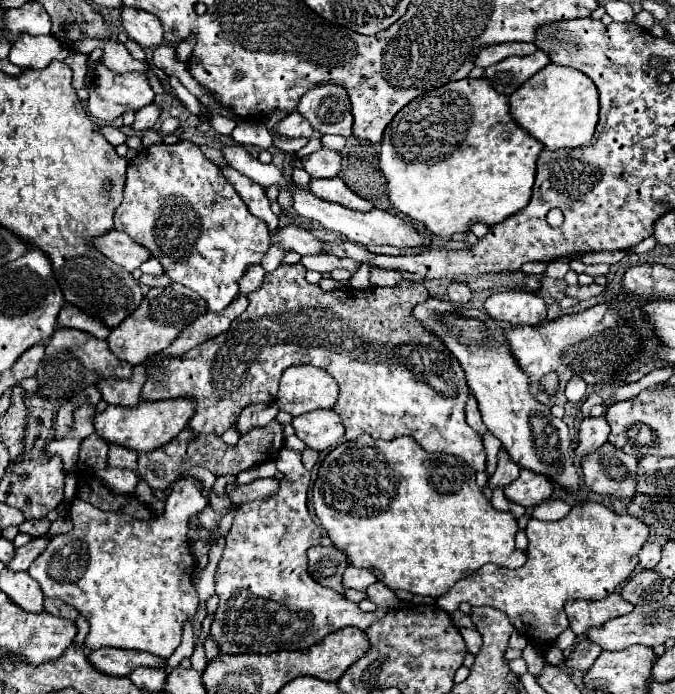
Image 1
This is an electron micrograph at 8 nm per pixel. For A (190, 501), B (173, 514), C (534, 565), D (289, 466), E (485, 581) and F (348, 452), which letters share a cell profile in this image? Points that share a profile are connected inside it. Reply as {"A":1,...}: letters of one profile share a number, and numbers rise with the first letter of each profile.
{"A":1,"B":1,"C":2,"D":3,"E":2,"F":4}

